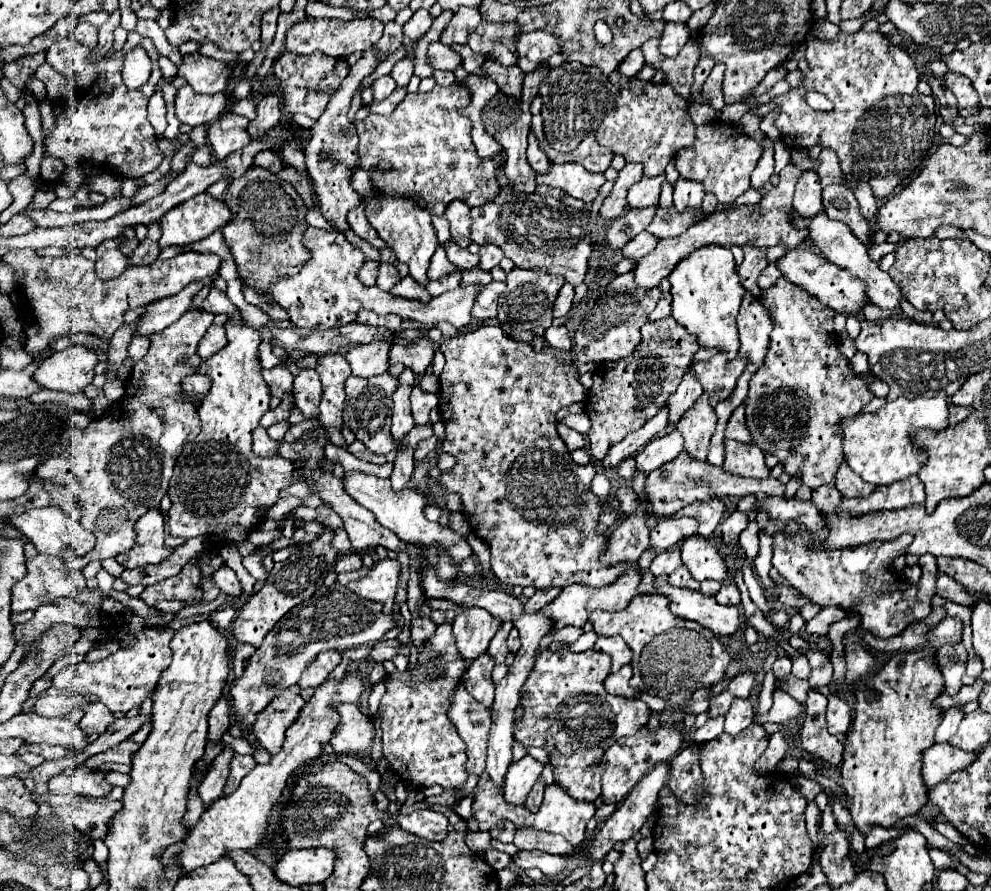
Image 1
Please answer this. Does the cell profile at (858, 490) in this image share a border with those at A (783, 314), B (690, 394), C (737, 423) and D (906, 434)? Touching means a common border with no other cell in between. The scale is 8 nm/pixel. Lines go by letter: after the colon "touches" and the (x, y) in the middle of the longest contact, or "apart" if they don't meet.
A: touches (836, 472)
B: apart
C: apart
D: touches (858, 474)

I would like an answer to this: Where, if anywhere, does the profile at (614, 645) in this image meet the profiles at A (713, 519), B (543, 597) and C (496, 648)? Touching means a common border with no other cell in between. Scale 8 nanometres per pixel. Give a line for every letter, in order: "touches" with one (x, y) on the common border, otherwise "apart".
A: apart
B: apart
C: apart

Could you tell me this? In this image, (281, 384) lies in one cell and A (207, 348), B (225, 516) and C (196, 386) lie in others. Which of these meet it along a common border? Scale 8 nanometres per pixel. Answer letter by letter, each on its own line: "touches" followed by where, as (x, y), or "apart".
A: apart
B: touches (266, 383)
C: apart

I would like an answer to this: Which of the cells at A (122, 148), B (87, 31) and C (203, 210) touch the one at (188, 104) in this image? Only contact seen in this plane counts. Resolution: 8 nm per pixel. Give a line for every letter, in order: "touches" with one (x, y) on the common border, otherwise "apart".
A: apart
B: apart
C: apart

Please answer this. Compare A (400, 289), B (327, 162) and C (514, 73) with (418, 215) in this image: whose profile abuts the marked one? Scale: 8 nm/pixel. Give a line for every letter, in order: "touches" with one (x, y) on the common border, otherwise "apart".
A: touches (416, 280)
B: touches (352, 184)
C: apart

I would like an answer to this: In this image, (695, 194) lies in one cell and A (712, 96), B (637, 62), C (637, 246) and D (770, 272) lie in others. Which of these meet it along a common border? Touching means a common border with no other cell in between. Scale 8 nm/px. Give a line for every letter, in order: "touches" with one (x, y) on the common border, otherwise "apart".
A: apart
B: apart
C: apart
D: apart

